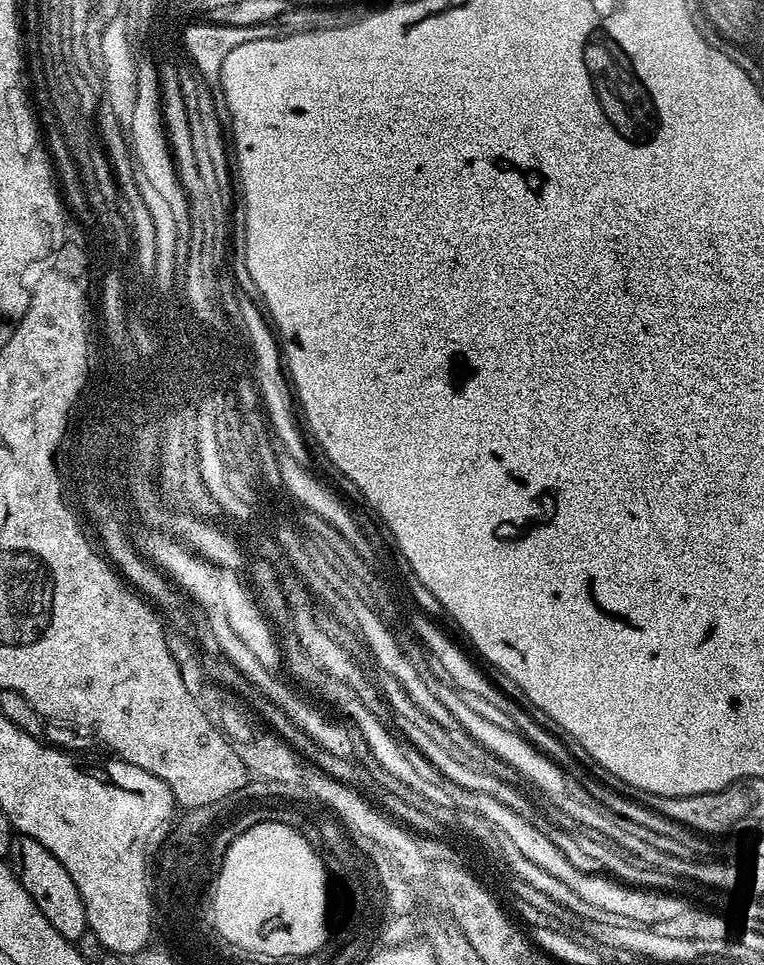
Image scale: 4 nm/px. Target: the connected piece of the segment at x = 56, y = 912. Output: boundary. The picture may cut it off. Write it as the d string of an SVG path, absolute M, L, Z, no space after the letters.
M19 834L12 838L10 863L26 894L30 894L38 910L42 910L42 914L50 918L50 926L54 926L54 930L58 930L62 938L78 942L82 934L89 931L88 919L84 913L82 894L78 894L78 886L74 886L74 878L70 878L66 866L62 866L62 862L58 862L58 858L54 858L54 854L50 854L50 850L42 846L42 842Z

